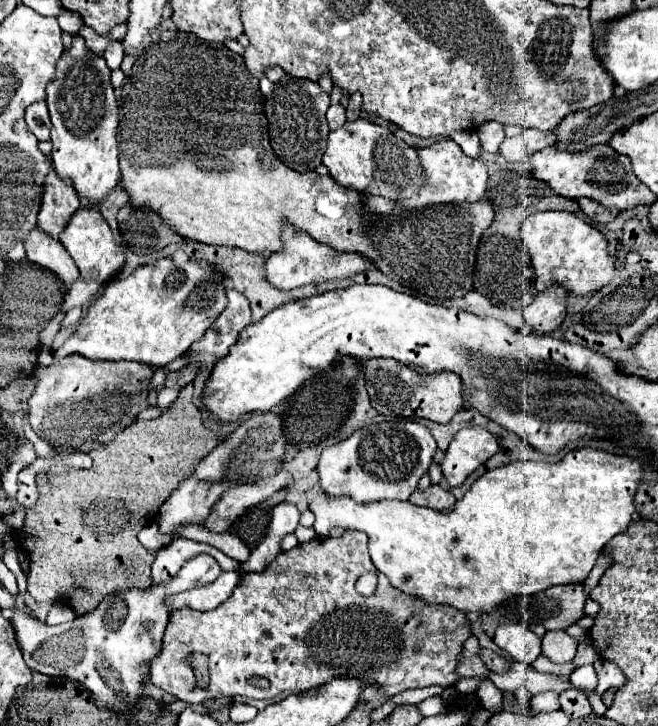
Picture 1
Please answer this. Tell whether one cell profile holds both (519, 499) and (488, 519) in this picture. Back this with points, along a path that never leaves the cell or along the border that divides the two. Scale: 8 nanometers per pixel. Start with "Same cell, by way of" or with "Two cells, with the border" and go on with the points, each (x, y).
Same cell, by way of (510, 500)

